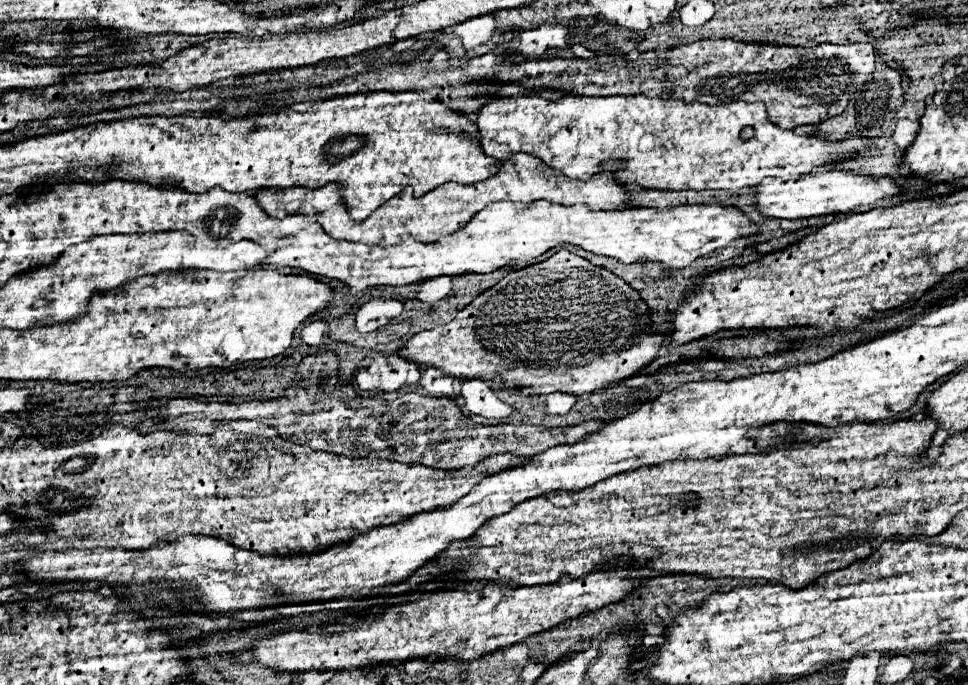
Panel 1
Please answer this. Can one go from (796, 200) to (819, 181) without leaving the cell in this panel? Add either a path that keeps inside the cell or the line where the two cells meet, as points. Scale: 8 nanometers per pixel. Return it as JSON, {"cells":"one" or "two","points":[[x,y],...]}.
{"cells":"one","points":[[813,186]]}

